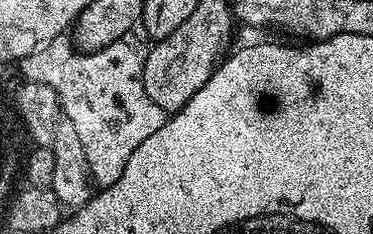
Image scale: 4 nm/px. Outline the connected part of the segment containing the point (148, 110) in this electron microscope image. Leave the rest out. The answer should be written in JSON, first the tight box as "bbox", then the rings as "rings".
{"bbox":[24,33,166,188],"rings":[[[135,33],[127,34],[101,50],[81,52],[67,37],[61,36],[37,47],[35,60],[24,63],[24,70],[28,74],[37,78],[39,83],[54,88],[63,117],[68,117],[67,125],[74,128],[85,149],[91,180],[100,188],[114,184],[114,180],[122,176],[122,168],[126,160],[130,160],[134,148],[138,148],[142,140],[154,136],[154,132],[158,132],[166,120],[166,111],[158,108],[158,104],[146,96],[144,61],[148,50],[136,37]]]}

